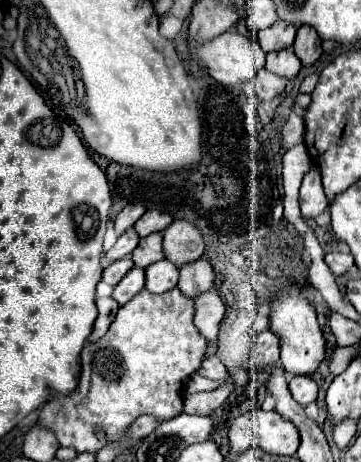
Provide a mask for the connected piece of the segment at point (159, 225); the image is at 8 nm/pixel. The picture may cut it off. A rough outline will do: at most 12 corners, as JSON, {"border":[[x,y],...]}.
{"border":[[151,208],[139,218],[135,230],[139,236],[163,232],[171,214]]}

